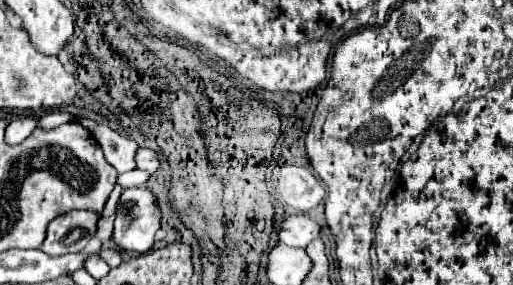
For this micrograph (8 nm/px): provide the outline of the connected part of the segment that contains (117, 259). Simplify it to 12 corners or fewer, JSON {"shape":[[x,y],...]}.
{"shape":[[100,248],[102,258],[110,268],[120,266],[120,250]]}

